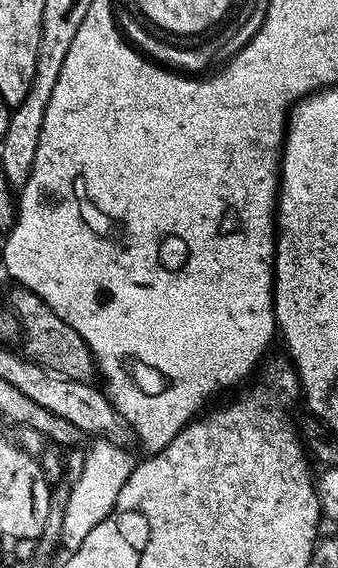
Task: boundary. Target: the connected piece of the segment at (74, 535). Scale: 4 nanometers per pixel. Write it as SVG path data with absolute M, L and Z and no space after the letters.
M104 439L94 440L92 444L84 450L85 462L82 463L77 478L72 478L70 499L67 511L64 512L60 544L69 551L77 549L79 543L83 543L83 539L87 539L87 535L91 535L91 531L95 531L95 527L99 527L99 523L103 523L103 519L111 515L119 499L119 491L123 491L123 483L127 483L135 464L135 457L129 454L128 448Z

